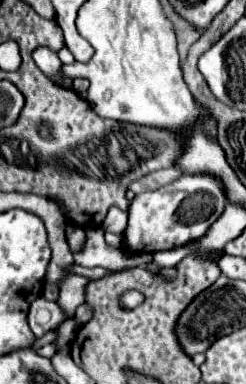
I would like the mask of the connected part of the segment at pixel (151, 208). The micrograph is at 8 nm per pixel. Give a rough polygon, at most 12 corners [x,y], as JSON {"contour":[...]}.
{"contour":[[182,175],[130,205],[126,249],[156,253],[198,241],[226,189]]}

